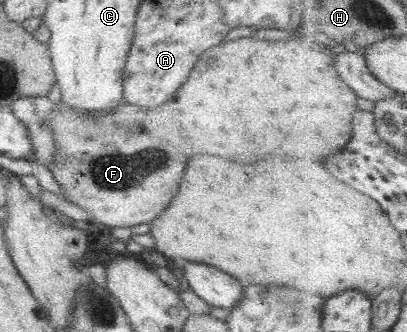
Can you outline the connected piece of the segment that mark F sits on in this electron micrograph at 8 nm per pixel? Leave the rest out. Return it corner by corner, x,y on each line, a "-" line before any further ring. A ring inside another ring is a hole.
243,37
243,39
235,39
233,41
222,41
218,45
205,50
198,61
195,63
195,69
191,69
187,81
179,87
179,91
175,93
167,103
163,103
163,107
155,107
155,109
145,109
145,107
133,107
121,102
115,109
111,109
105,115
77,115
77,111
73,107
61,104
54,105
51,111
51,117
45,121
49,126
51,134
53,134
53,146
55,146
55,153
53,153
53,161
47,166
53,178
62,190
62,197
66,201
74,203
87,213
89,219
93,222
106,225
107,227
133,227
147,223
155,219
167,205
169,201
175,197
179,179
183,177
185,171
185,163
191,155
195,153
205,153
205,155
219,155
219,157
235,157
241,161
259,161
259,159
267,159
271,157
283,157
283,155
291,155
291,157
305,157
305,159
315,159
319,163
323,163
327,157
343,151
354,135
354,117
355,113
359,111
357,103
359,103
358,96
351,86
347,85
338,73
336,68
336,59
333,51
325,49
322,45
319,46
317,41
285,41
284,38
280,41
261,41
261,39
253,39
252,37
-
143,151
157,151
157,163
153,163
153,159
149,159
149,153
145,153
147,157
141,157

